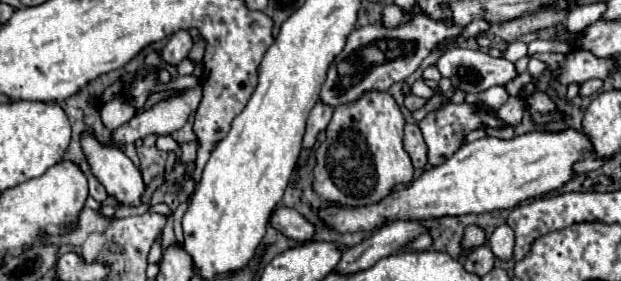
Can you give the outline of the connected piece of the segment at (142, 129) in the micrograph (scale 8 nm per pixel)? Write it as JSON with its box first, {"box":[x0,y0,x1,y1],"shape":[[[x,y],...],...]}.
{"box":[110,88,202,146],"shape":[[[200,88],[184,90],[180,96],[168,98],[156,104],[154,108],[134,116],[124,126],[116,128],[110,134],[110,140],[116,142],[116,146],[124,146],[134,144],[136,140],[146,138],[148,134],[172,134],[186,124],[188,116],[198,108],[200,100],[202,100]]]}

